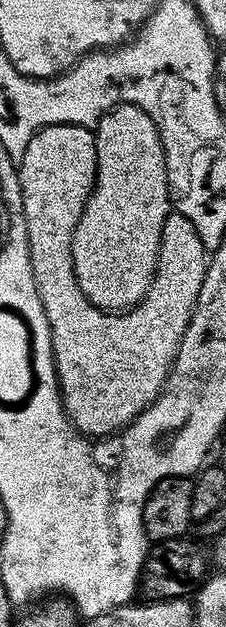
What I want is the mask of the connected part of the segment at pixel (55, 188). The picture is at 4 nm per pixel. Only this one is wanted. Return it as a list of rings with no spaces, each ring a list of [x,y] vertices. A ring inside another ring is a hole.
[[[70,123],[51,125],[50,127],[44,127],[41,131],[37,131],[35,137],[31,137],[31,141],[27,141],[27,149],[23,149],[23,157],[16,164],[17,180],[21,186],[21,196],[23,197],[23,217],[27,221],[27,241],[25,245],[31,261],[31,273],[35,277],[35,289],[39,293],[39,301],[43,301],[43,313],[47,317],[47,325],[51,333],[53,360],[57,366],[57,386],[61,388],[61,404],[64,405],[65,414],[68,415],[80,434],[86,437],[113,437],[124,431],[133,420],[141,416],[155,402],[165,387],[165,382],[169,379],[169,371],[173,368],[173,362],[177,356],[177,350],[183,341],[183,333],[195,313],[195,305],[199,301],[199,289],[203,289],[203,281],[209,268],[210,256],[207,254],[207,248],[203,245],[203,241],[199,241],[199,233],[195,229],[195,225],[191,225],[191,221],[187,217],[171,213],[163,221],[157,268],[154,271],[154,277],[146,291],[146,295],[137,304],[130,307],[129,310],[123,310],[120,313],[110,313],[95,306],[84,295],[73,272],[72,235],[75,233],[75,227],[79,224],[80,215],[84,213],[84,206],[87,205],[88,197],[96,183],[96,167],[96,137],[94,132],[89,127],[80,127]]]

